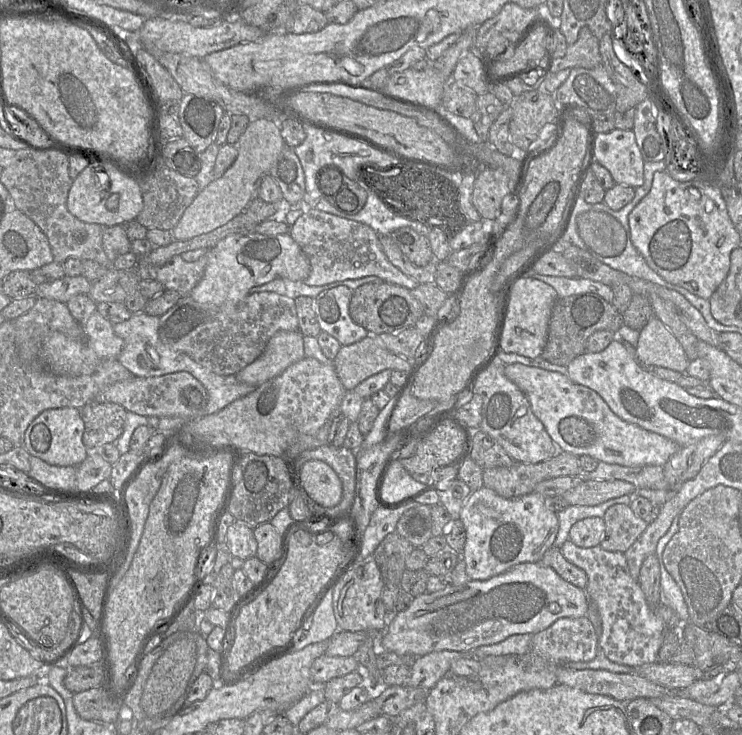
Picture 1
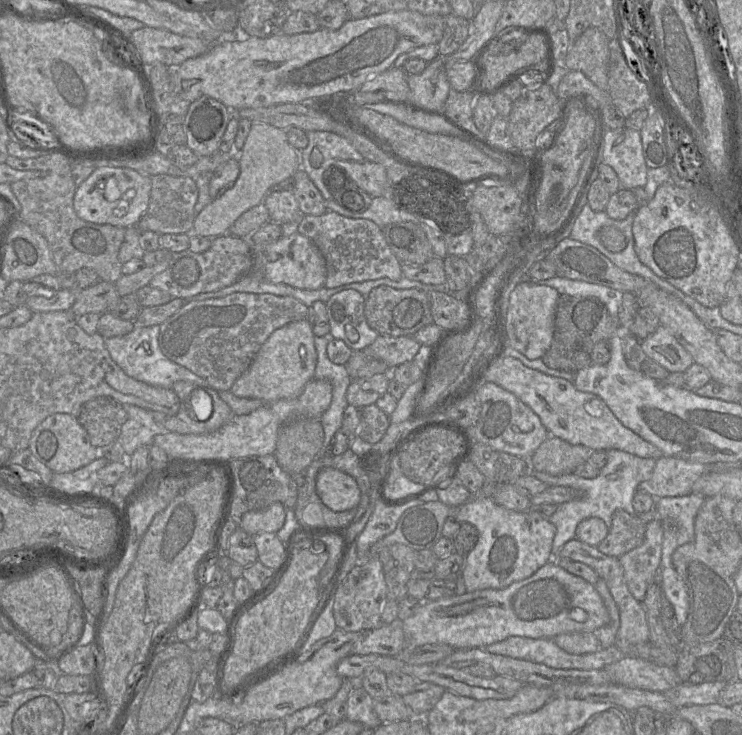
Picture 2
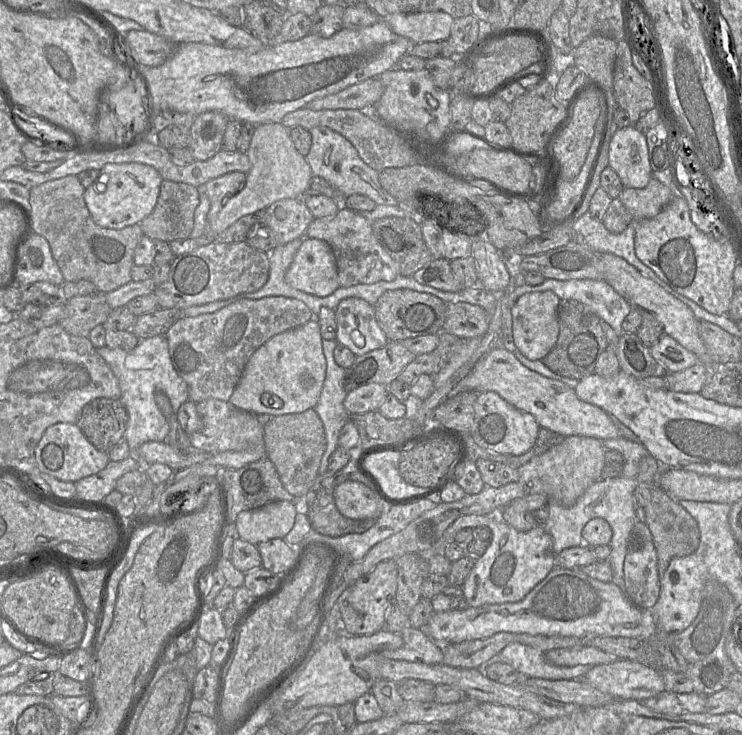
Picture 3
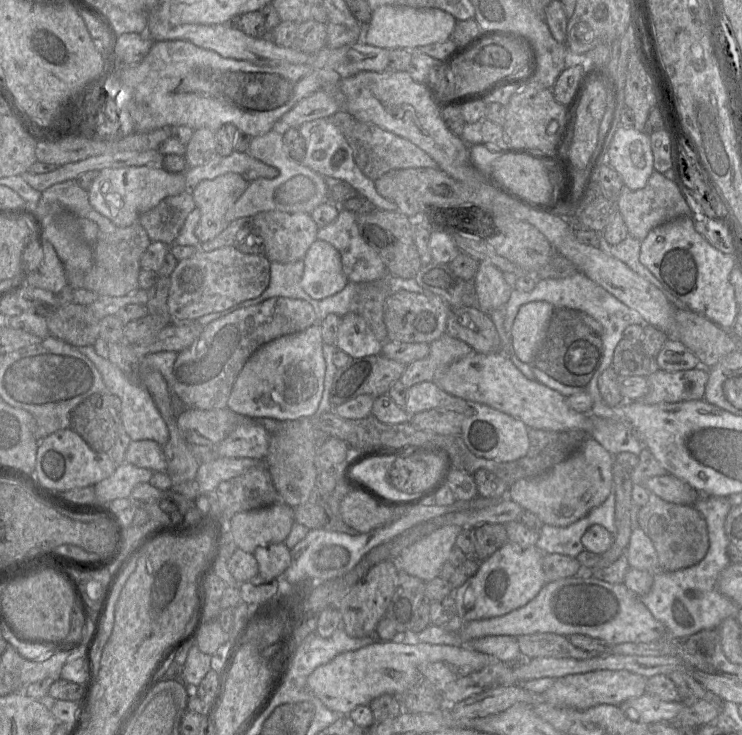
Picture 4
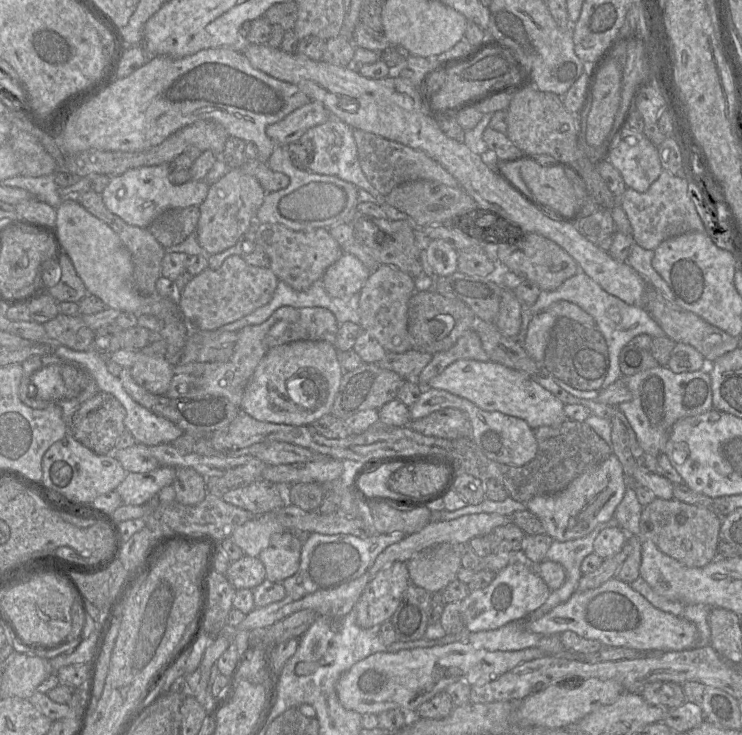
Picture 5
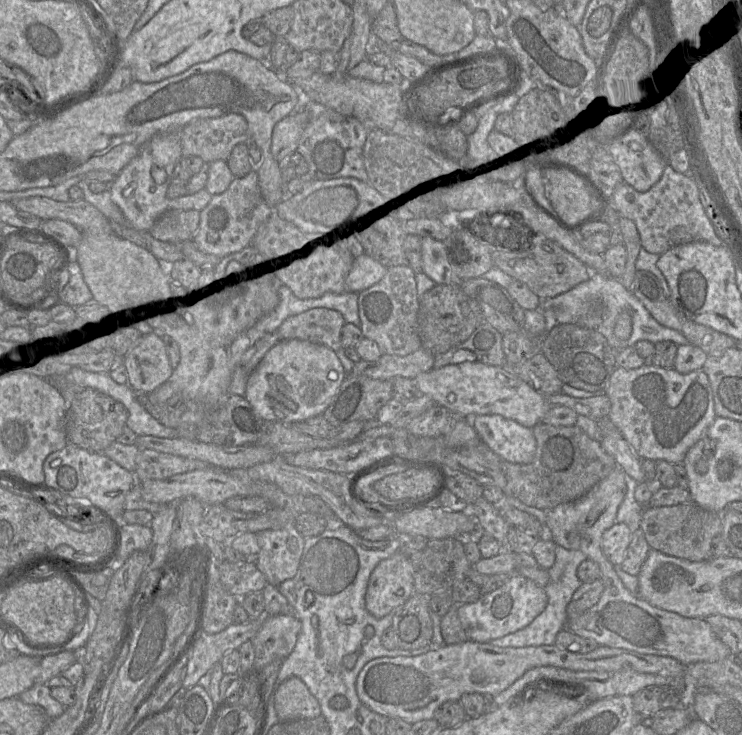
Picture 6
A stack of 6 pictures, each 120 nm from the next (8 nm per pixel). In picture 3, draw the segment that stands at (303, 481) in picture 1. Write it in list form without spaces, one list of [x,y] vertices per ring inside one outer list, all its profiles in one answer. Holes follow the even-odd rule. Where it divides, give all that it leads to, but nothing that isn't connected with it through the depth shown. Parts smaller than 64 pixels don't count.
[[[346,480],[334,489],[338,511],[354,520],[377,520],[387,507],[386,503],[370,487],[354,480]]]

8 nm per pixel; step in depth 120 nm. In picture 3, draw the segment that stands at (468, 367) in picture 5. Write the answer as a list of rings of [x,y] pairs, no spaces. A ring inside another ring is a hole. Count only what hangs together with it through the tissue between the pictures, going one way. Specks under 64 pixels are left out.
[[[503,347],[491,350],[474,365],[463,378],[463,389],[467,392],[495,392],[515,408],[532,414],[540,427],[564,437],[580,435],[601,441],[621,437],[609,413],[580,400],[575,390],[564,382],[526,368]]]

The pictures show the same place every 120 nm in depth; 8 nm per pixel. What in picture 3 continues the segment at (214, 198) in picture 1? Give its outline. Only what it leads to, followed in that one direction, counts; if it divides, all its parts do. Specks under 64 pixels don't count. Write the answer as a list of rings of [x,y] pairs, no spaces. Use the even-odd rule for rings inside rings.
[[[281,123],[257,125],[246,152],[251,168],[246,174],[244,188],[231,197],[217,214],[214,221],[207,222],[207,233],[216,236],[243,216],[265,210],[283,199],[304,199],[304,192],[313,176],[306,160],[295,148],[289,129]]]

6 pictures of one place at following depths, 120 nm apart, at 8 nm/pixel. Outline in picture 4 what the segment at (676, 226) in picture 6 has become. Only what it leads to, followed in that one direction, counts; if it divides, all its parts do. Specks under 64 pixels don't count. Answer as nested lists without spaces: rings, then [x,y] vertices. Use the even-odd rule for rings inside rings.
[[[653,171],[647,184],[642,189],[631,190],[623,186],[616,206],[623,217],[628,235],[636,238],[640,242],[657,226],[678,217],[691,217],[690,207],[685,201],[676,182],[666,178],[657,171]]]

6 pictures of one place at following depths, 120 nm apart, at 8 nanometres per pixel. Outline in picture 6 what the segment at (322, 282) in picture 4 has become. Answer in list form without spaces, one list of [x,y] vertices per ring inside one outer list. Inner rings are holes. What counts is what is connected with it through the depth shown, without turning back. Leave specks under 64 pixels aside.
[[[365,254],[355,257],[345,279],[346,291],[360,293],[372,287],[385,276],[387,270],[387,267]]]

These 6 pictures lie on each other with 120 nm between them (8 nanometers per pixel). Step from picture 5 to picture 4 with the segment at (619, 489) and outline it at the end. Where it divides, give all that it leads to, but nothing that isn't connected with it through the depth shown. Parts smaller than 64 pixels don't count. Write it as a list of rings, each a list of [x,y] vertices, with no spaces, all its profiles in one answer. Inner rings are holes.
[[[587,437],[563,462],[550,471],[527,479],[517,480],[508,491],[508,497],[524,511],[538,516],[543,524],[567,527],[585,517],[601,505],[613,489],[614,456],[594,438]]]

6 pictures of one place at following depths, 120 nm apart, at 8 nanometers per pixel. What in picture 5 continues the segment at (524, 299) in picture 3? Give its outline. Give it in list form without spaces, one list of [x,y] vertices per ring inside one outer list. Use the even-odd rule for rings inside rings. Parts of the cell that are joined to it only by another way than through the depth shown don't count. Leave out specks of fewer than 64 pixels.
[[[545,310],[535,314],[530,321],[523,346],[534,361],[543,362],[552,328],[558,318]]]

